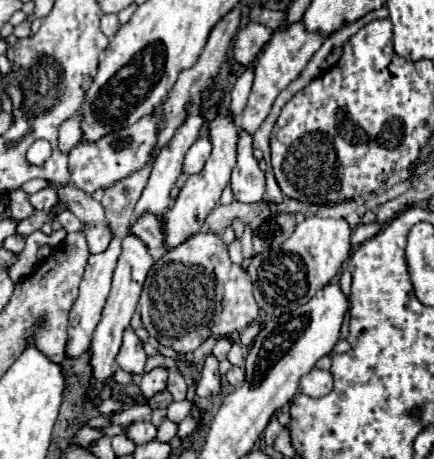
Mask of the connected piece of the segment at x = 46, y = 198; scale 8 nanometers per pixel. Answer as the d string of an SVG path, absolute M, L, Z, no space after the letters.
M46 187L34 195L30 195L30 203L34 205L34 209L50 209L58 199L58 191L54 187Z

